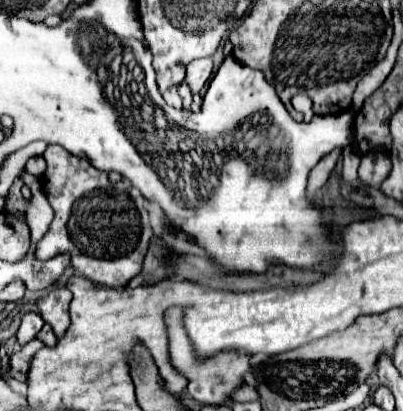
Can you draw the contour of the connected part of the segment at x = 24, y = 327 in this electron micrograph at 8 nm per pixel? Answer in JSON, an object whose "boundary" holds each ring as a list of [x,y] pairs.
{"boundary":[[[34,312],[26,314],[26,316],[22,318],[20,330],[18,330],[18,334],[16,334],[18,344],[20,344],[20,346],[24,346],[24,344],[28,344],[30,340],[34,340],[42,326],[44,326],[44,320],[42,320],[38,314],[34,314]]]}

